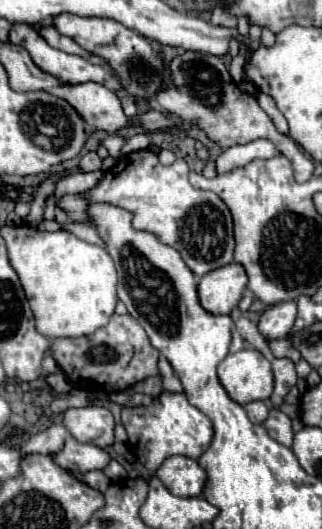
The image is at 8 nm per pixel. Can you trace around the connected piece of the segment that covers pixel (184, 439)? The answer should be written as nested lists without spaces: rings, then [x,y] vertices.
[[[165,391],[163,395],[153,399],[153,403],[147,407],[133,407],[133,409],[125,407],[121,413],[121,421],[129,435],[131,453],[149,471],[157,471],[161,463],[173,455],[197,459],[213,439],[213,425],[209,417],[205,417],[199,409],[195,409],[183,393],[175,395]]]

